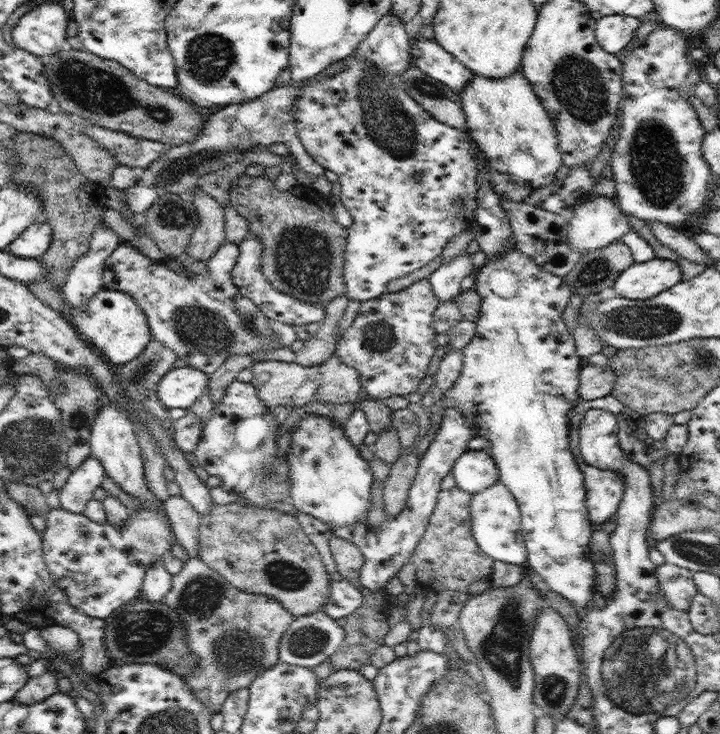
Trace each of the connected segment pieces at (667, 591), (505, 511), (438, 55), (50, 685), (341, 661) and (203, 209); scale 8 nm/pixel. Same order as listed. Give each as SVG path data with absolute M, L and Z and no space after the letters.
M664 563L656 568L658 585L668 599L668 603L676 609L689 610L692 598L698 592L691 570Z
M500 482L472 495L469 504L472 518L472 536L477 545L490 557L512 564L526 564L527 548L521 531L521 513L517 500Z
M420 36L411 44L411 58L414 64L437 81L448 85L456 93L468 85L473 72L467 69L454 55L444 50L435 38L427 39Z
M47 670L38 677L29 677L28 682L14 695L14 702L24 705L32 705L34 702L42 702L48 696L57 693L58 679L62 674L55 670Z
M360 586L358 589L359 597L363 599L362 604L351 615L337 619L338 624L344 628L346 637L340 643L340 647L336 649L334 654L330 655L329 661L332 670L357 670L359 671L365 664L371 664L372 652L378 648L378 645L384 644L386 633L389 631L387 613L393 607L398 605L390 604L388 596L392 596L386 592L386 587L382 586L376 590L370 590Z
M195 189L191 196L200 219L186 253L195 261L208 261L225 244L224 208L210 194Z

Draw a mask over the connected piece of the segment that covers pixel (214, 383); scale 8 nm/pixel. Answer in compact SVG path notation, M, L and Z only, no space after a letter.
M234 354L226 358L212 375L209 376L210 396L216 405L223 398L228 385L237 380L238 374L246 368L251 368L256 362L250 355Z

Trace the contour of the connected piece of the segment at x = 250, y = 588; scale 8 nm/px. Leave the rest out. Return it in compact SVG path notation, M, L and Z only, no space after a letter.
M239 502L225 506L212 503L209 514L200 518L199 557L238 590L272 597L295 617L322 610L330 595L330 576L324 568L320 553L310 542L295 516L280 510L267 510Z

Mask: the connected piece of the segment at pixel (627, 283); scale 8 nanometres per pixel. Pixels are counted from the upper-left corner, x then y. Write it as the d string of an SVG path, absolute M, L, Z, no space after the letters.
M654 258L648 262L632 264L614 283L617 297L633 300L655 298L682 279L676 261Z

